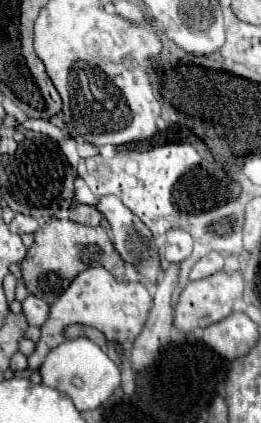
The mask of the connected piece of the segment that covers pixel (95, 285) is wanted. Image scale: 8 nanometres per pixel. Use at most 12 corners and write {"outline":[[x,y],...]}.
{"outline":[[83,270],[51,306],[27,368],[93,326],[127,352],[153,298],[141,282]]}

